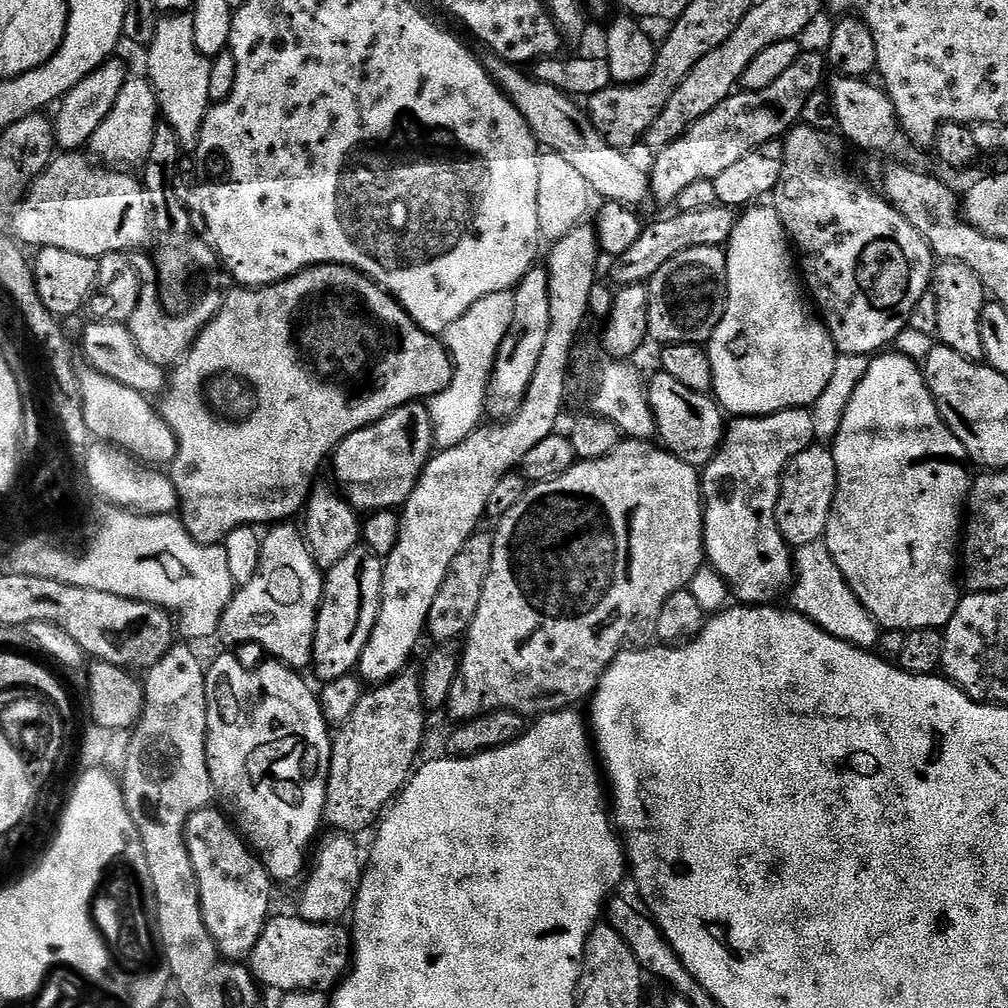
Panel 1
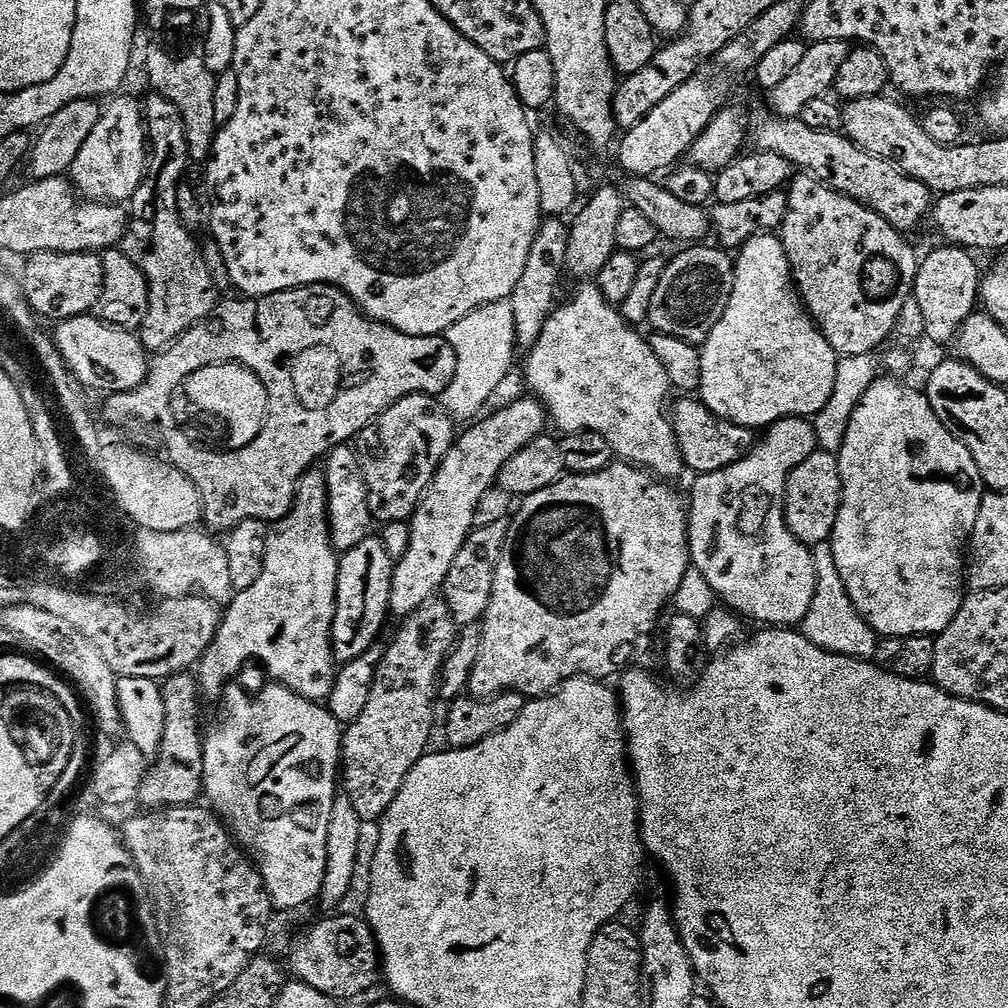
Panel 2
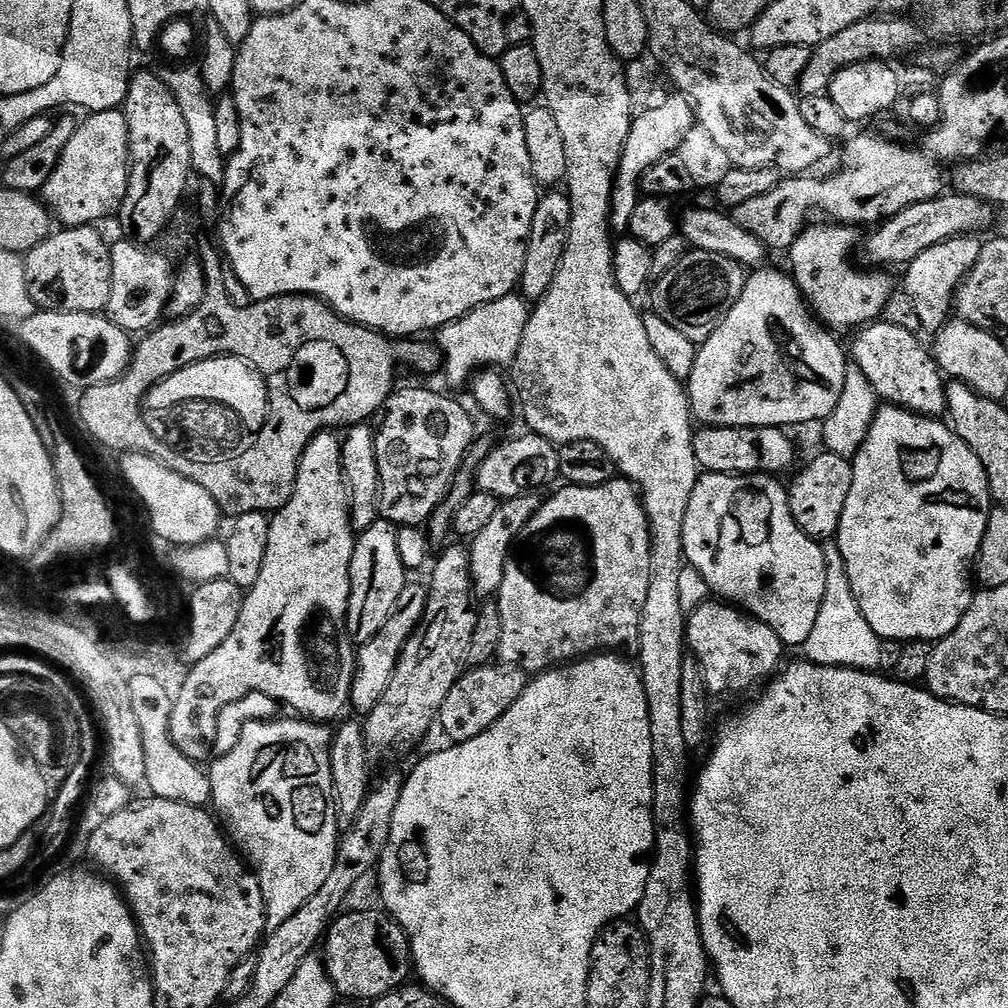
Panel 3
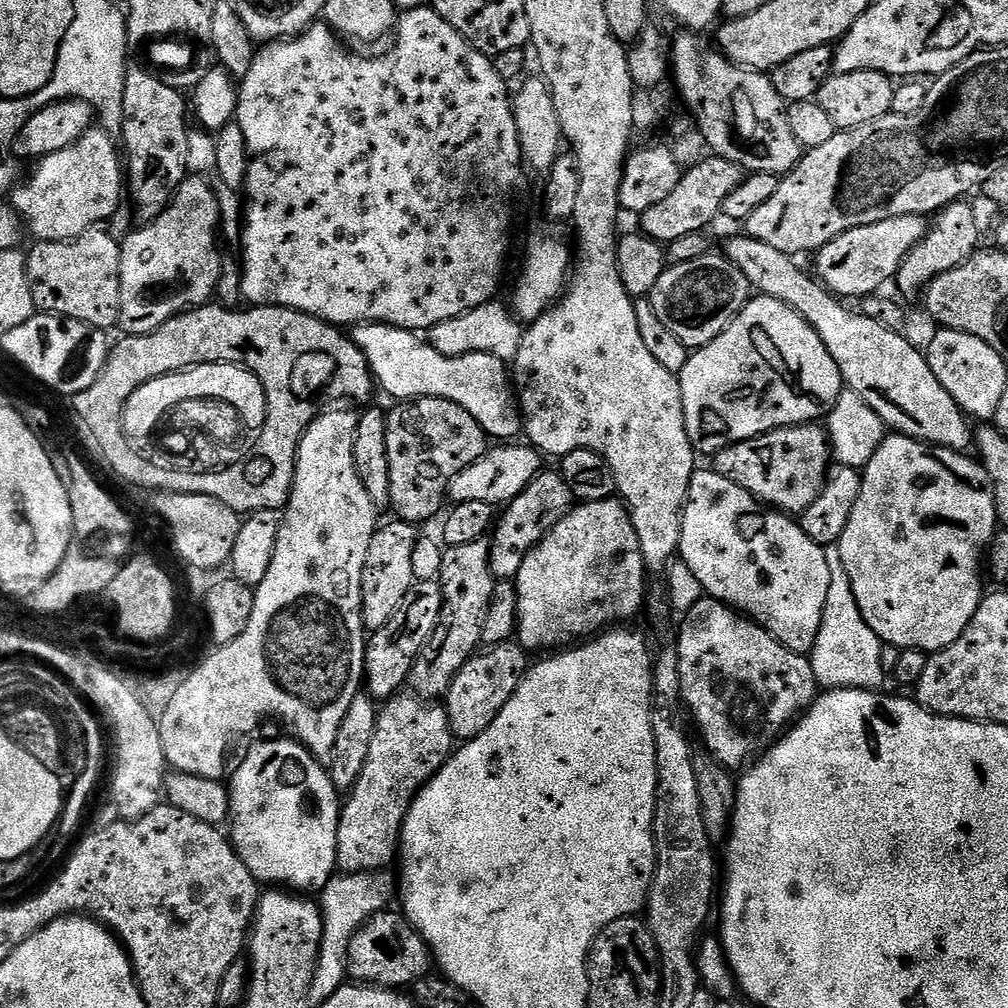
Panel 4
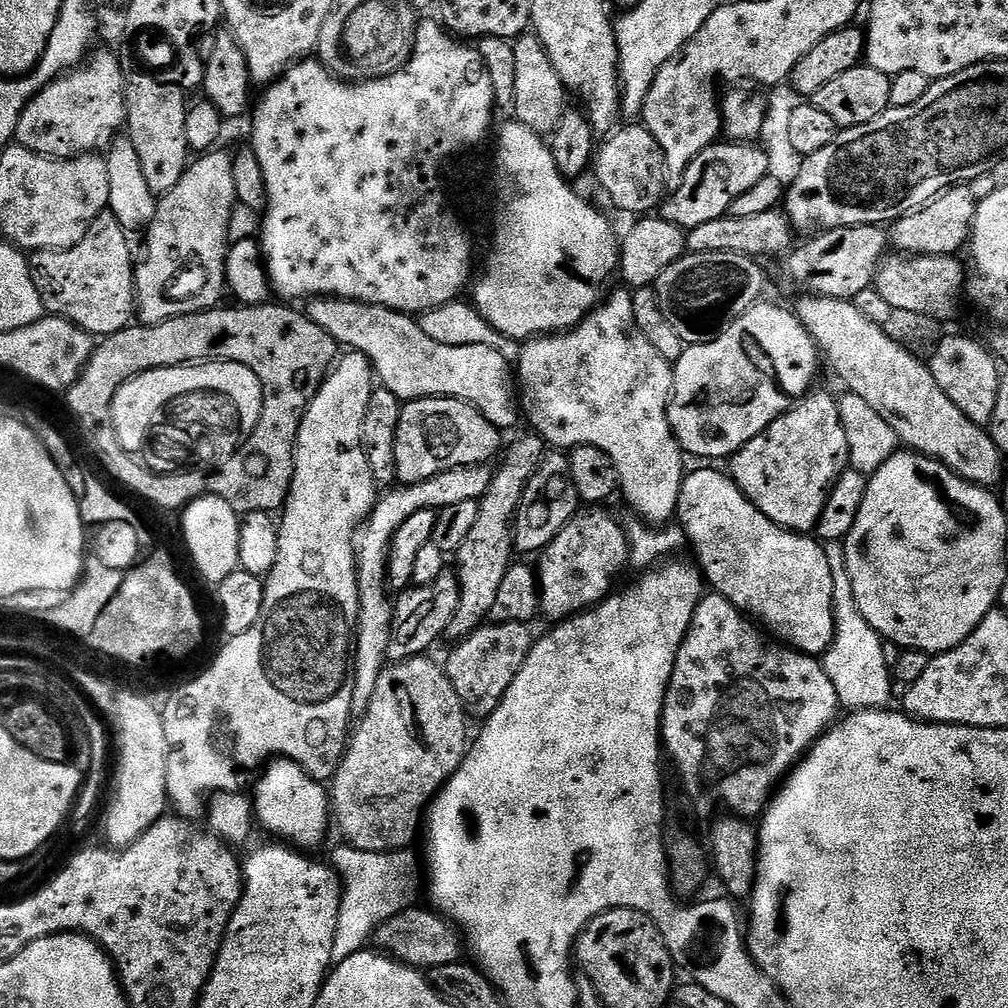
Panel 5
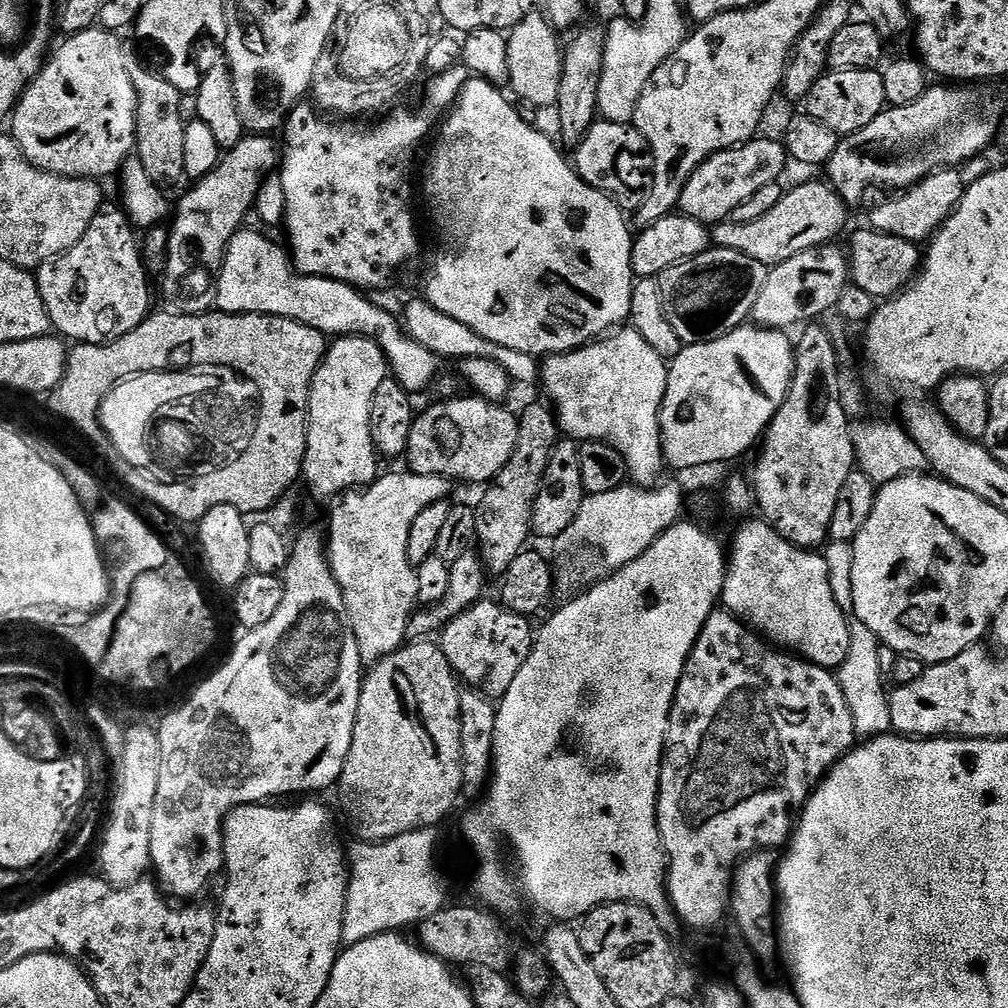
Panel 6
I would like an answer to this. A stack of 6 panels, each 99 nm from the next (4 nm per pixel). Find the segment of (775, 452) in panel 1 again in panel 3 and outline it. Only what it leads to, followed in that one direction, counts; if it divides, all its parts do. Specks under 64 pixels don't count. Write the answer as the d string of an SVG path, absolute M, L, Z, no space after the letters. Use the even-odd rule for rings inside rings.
M710 472L701 475L690 494L690 506L686 510L686 522L682 530L683 557L694 570L698 570L698 574L702 574L702 578L706 578L706 586L713 597L743 610L747 615L770 626L770 630L774 630L774 634L778 634L778 638L786 646L792 646L792 644L803 646L806 638L810 638L810 630L814 630L814 622L818 622L818 610L822 610L822 598L826 594L826 558L821 541L811 540L798 526L798 522L794 522L794 514L790 514L788 489L776 480L779 479L772 474L727 476L725 472Z

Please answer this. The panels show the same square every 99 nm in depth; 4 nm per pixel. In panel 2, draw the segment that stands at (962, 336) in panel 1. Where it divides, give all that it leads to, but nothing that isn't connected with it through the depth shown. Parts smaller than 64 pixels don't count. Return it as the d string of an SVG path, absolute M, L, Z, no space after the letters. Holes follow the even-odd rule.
M943 247L934 249L928 257L920 260L920 268L916 272L914 304L920 307L920 320L924 323L925 334L936 344L951 345L966 318L977 311L982 268L976 265L977 257L969 249Z

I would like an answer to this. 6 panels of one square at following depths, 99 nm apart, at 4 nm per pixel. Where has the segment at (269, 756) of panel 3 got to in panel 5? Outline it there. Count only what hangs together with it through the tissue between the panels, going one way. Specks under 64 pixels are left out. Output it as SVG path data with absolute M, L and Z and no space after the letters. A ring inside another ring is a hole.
M276 758L263 769L260 781L256 784L256 796L254 795L254 816L268 832L273 832L273 837L287 842L297 850L312 850L324 840L324 835L330 828L330 792L321 781L315 780L309 772L305 772L302 766L298 766L293 760Z

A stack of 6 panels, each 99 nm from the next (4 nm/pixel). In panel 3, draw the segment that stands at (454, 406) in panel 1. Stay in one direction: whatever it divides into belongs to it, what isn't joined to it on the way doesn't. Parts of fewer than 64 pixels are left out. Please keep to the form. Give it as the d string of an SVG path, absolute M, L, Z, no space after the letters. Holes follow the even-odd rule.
M513 294L478 306L461 320L439 329L438 347L444 353L443 375L448 375L452 384L467 385L473 375L483 369L500 366L498 364L511 365L518 354L518 342L522 342L522 330L526 330L529 311L529 301L519 294Z

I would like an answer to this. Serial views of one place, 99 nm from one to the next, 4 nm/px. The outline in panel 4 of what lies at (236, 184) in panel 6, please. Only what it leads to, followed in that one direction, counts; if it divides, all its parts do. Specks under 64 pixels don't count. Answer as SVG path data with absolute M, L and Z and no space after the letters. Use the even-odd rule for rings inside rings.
M189 175L180 183L180 188L176 195L172 197L171 204L168 205L157 220L147 221L137 232L132 232L128 237L123 237L120 245L120 257L122 258L122 306L120 307L120 323L121 329L130 336L145 336L154 330L161 328L167 320L173 320L175 316L181 312L186 312L194 308L199 308L211 301L212 296L216 292L216 287L220 284L220 252L216 249L216 234L221 231L219 202L216 197L215 187L211 183L207 184L208 180L203 175Z

